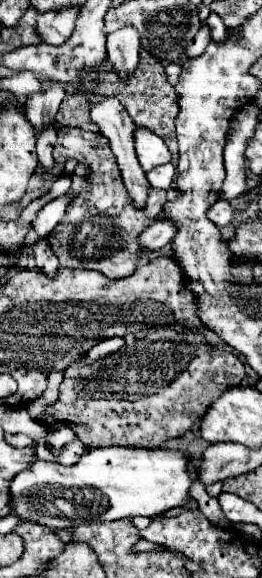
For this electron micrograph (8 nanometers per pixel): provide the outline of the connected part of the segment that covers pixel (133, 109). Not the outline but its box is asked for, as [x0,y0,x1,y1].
[95,50,179,154]

